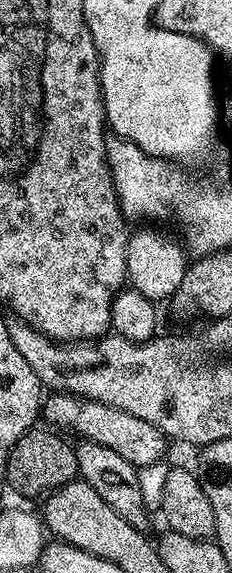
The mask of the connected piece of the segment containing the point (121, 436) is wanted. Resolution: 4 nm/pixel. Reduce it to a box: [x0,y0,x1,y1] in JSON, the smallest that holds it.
[42,393,170,469]

